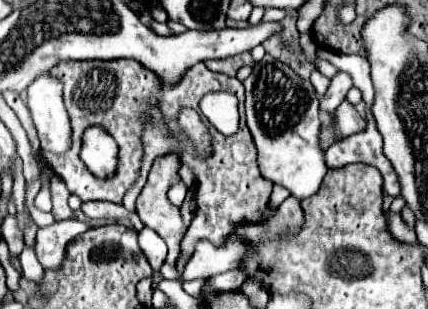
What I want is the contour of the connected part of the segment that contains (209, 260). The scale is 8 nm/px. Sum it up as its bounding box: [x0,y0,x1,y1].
[183,234,245,280]

